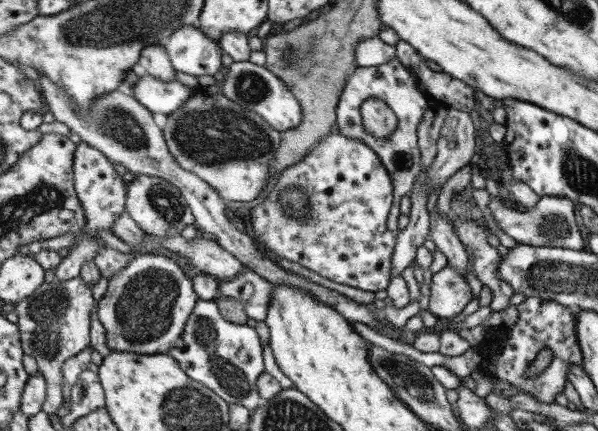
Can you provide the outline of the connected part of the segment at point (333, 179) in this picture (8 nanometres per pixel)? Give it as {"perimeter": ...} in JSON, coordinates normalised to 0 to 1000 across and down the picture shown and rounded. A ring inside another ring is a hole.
{"perimeter":[[[562,288],[557,304],[533,327],[527,348],[507,364],[507,374],[477,392],[446,459],[421,483],[420,524],[426,548],[460,589],[498,608],[537,643],[605,675],[647,677],[656,650],[656,599],[667,550],[667,541],[651,534],[649,527],[659,459],[659,425],[652,397],[634,360],[607,327],[574,311]],[[480,434],[500,434],[513,448],[513,497],[510,515],[503,520],[495,510],[497,501],[483,497],[470,473],[468,452],[473,452]]]}

